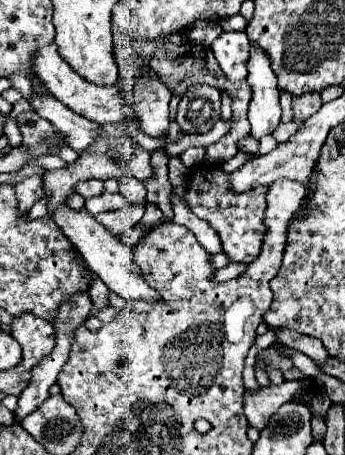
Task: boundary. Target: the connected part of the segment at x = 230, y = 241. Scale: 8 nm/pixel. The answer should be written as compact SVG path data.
M200 164L188 172L186 184L186 202L190 210L210 222L222 240L222 250L230 256L232 262L252 262L262 250L262 238L266 236L264 210L266 210L266 192L268 186L258 186L248 192L232 192L230 174L220 168L222 164Z

